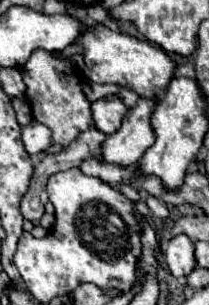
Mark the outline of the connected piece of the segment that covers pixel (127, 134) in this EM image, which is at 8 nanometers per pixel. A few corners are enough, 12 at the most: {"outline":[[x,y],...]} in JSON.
{"outline":[[139,98],[101,158],[133,166],[155,142],[157,98]]}

